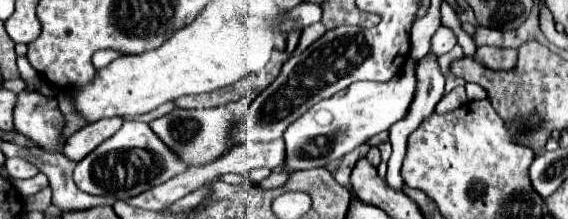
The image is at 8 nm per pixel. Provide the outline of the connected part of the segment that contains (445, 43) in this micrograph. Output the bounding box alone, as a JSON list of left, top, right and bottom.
[431,26,457,56]

